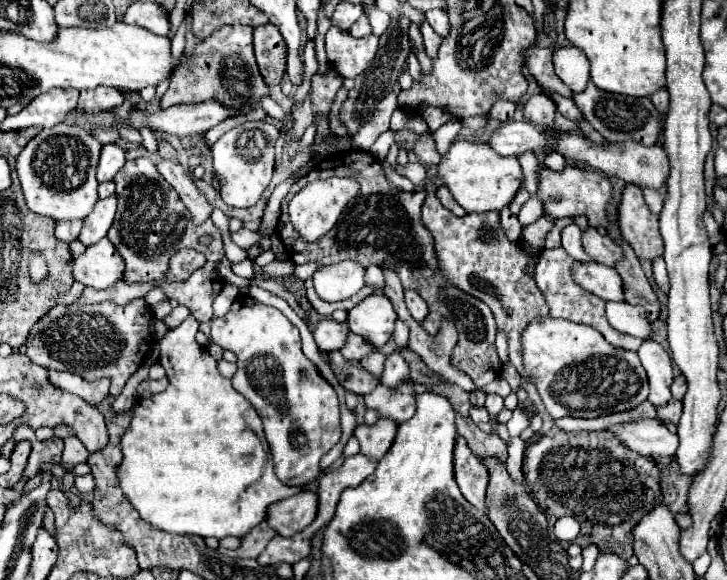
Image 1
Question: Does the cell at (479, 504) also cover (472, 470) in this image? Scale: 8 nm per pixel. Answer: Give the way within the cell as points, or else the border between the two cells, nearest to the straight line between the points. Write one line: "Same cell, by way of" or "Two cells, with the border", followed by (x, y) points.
Same cell, by way of (467, 487)

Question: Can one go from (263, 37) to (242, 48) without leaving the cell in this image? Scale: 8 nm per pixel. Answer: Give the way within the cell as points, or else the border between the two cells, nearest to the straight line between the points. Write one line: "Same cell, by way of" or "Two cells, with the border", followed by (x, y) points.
Two cells, with the border (254, 27), (253, 51), (255, 54), (255, 59), (258, 68), (260, 69), (260, 74), (264, 77), (264, 80), (266, 81), (266, 84), (269, 87)

